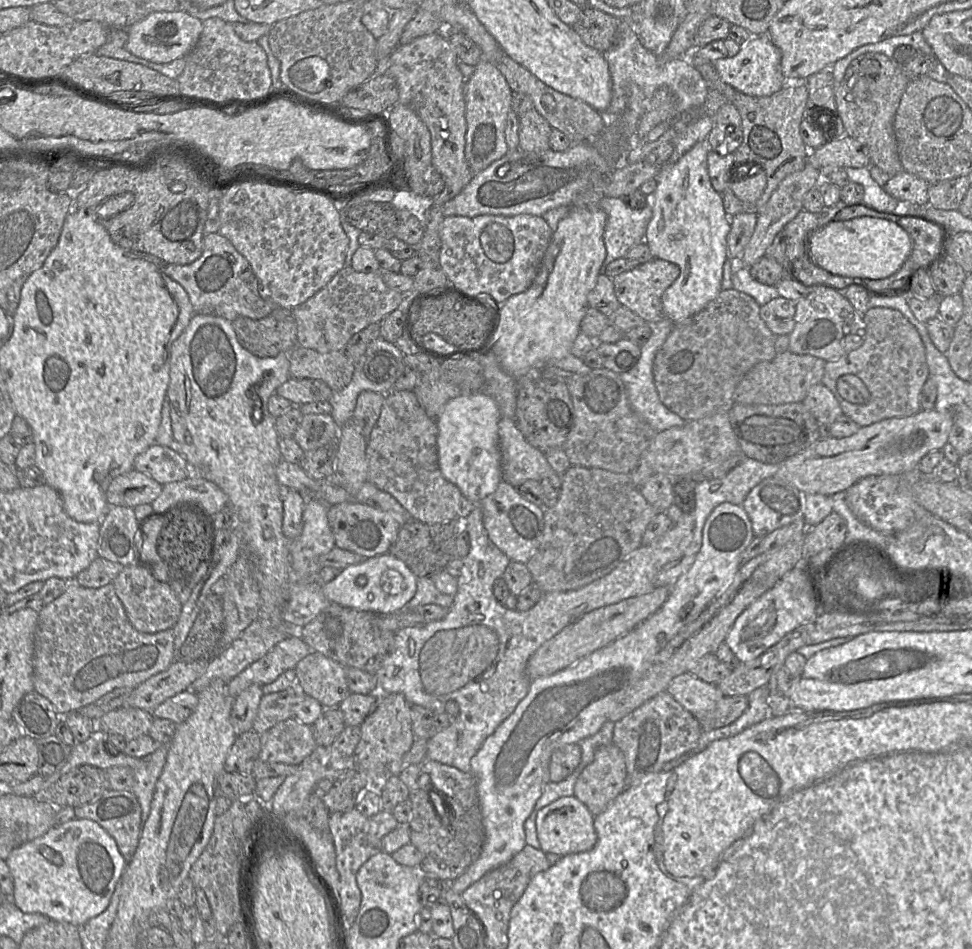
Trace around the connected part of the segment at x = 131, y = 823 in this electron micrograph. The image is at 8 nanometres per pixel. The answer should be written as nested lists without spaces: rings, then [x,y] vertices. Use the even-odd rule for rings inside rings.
[[[108,790],[99,800],[74,810],[75,818],[91,819],[105,829],[115,839],[126,863],[130,862],[143,827],[141,806],[133,792]]]

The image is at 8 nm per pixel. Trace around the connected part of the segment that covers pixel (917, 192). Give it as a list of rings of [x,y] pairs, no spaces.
[[[903,170],[892,176],[883,188],[898,200],[918,205],[929,205],[929,187],[930,185],[926,181]]]

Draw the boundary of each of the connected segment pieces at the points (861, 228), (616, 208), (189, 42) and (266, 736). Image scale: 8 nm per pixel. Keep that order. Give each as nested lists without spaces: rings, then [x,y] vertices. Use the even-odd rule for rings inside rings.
[[[872,217],[831,221],[810,235],[807,251],[814,264],[831,274],[860,279],[884,279],[877,282],[897,277],[914,258],[910,231],[895,222]]]
[[[601,197],[598,206],[606,213],[604,230],[606,259],[601,272],[612,262],[624,258],[635,245],[644,242],[647,226],[652,218],[651,205],[632,209],[623,198]]]
[[[182,9],[153,12],[127,28],[125,48],[139,58],[155,63],[168,63],[185,57],[198,42],[202,30],[201,20]]]
[[[295,718],[280,722],[260,735],[259,759],[263,762],[299,765],[317,747],[312,726]]]

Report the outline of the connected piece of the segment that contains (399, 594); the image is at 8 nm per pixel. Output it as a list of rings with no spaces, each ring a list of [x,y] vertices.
[[[386,553],[347,566],[332,581],[322,584],[322,590],[331,604],[377,614],[392,614],[404,610],[414,597],[417,578],[403,561]]]

